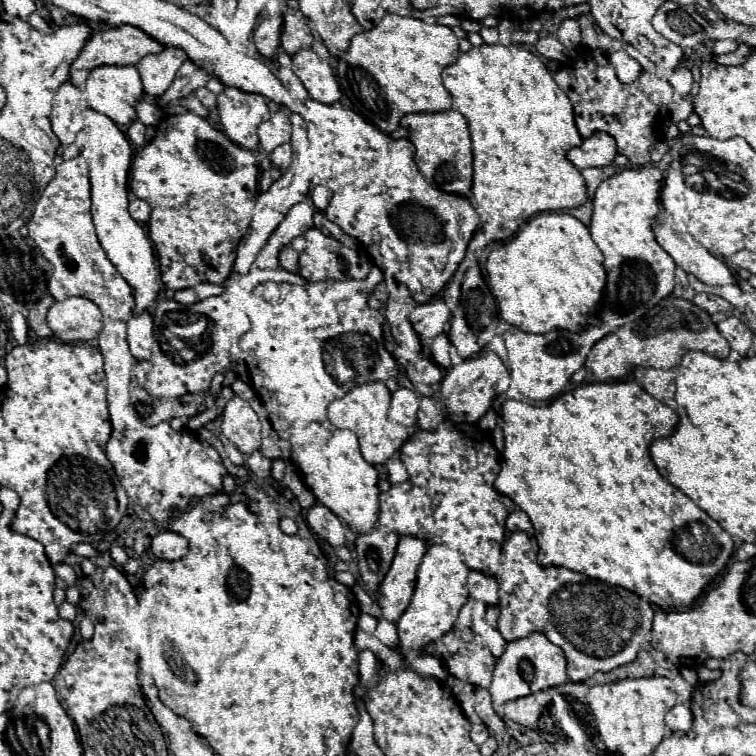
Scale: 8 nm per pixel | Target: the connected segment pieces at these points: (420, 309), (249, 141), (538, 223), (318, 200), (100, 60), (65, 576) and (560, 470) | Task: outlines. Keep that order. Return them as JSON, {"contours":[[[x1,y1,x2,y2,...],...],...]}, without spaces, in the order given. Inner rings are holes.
{"contours":[[[432,299,410,309,412,327,424,345,428,345,434,337,446,331,448,319,450,319,450,309,446,301,440,299]],[[224,87,222,93,216,95,216,107,220,111,220,123,224,133,238,145,246,147,246,149,254,149,258,145,258,137,256,137,256,127,270,119,270,109,266,105,266,99,258,93,246,93,240,91,236,87]],[[536,213,532,215,518,235,514,235,508,243,500,245,488,255,486,269,492,283,492,291,498,299,498,307,502,319,526,333,548,333,550,329,578,329,588,321,590,311,600,299,600,291,604,285,604,255,596,247,590,237,588,227,572,215,566,213]],[[314,185,310,191,310,197,318,209,326,209,332,199,332,191,326,185]],[[120,25,120,27,108,27,104,31,94,31,90,35,90,39,86,41,86,45,82,47,82,51,78,53,78,57,74,59,74,63,70,65,70,83,74,83,76,87,80,87,90,69,98,67,98,65,138,65,142,57,150,55,150,53,160,53,164,49,162,43,158,43,156,39,148,37,144,31,140,31,138,27,132,25]],[[66,563,54,565,54,575,56,575,56,587,60,587,60,589,76,585,76,571]],[[604,381,604,383,580,385,580,387,568,389,566,393,556,395,554,399,541,405,510,399,502,405,502,419,504,419,502,431,504,431,506,447,502,451,502,469,494,481,494,489,510,497,526,515,530,515,530,521,534,527,532,533,542,551,538,553,540,565,560,565,560,567,584,573,592,579,634,591,636,595,646,597,656,605,674,605,674,607,684,607,690,601,694,601,702,591,702,587,710,583,716,573,724,569,728,557,734,553,734,539,710,515,706,515,688,495,684,495,670,481,666,481,648,455,648,445,656,441,660,435,668,435,668,431,676,427,678,415,666,403,658,401,646,389,642,389,636,381]]]}

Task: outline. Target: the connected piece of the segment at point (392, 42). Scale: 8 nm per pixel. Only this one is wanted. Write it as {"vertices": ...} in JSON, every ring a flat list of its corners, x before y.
{"vertices":[[386,13,370,31,360,31,350,39,348,49,336,63,336,79,340,77,340,89,356,113,384,133,392,133,406,113,452,105,452,97,440,81,440,71,456,57,458,37,450,27]]}

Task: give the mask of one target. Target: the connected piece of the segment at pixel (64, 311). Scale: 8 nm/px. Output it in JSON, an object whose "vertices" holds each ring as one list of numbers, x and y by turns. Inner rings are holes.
{"vertices":[[68,297,66,301,62,301,62,303,56,301,50,307,50,311,48,311,48,327,52,329,52,333,58,339,62,339,66,343,80,343,80,341,86,343,86,341,92,341,100,333,100,329,102,329,102,313,92,301,88,301,84,297]]}

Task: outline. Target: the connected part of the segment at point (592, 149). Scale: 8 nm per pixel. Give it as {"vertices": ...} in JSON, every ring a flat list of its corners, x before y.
{"vertices":[[596,131,594,135,590,135,588,139,584,139,580,145,572,147,566,157,568,161,578,167,578,169,586,169,586,167,606,167,612,165,616,155,616,145,614,139,610,135,606,135,604,131]]}

